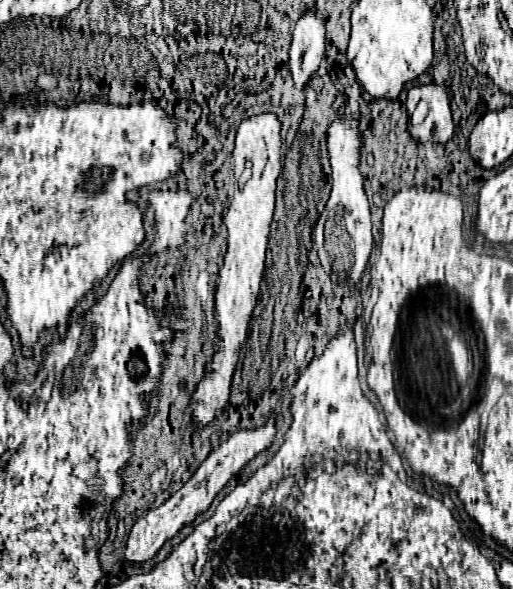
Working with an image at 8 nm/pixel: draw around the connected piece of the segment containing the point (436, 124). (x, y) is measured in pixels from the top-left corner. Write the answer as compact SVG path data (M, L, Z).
M427 84L427 86L413 86L407 92L407 110L409 114L415 110L417 102L425 100L429 104L429 114L427 118L419 124L419 126L411 126L411 134L413 138L427 142L449 142L455 126L453 126L453 118L451 118L451 100L447 94L445 86L439 84Z

